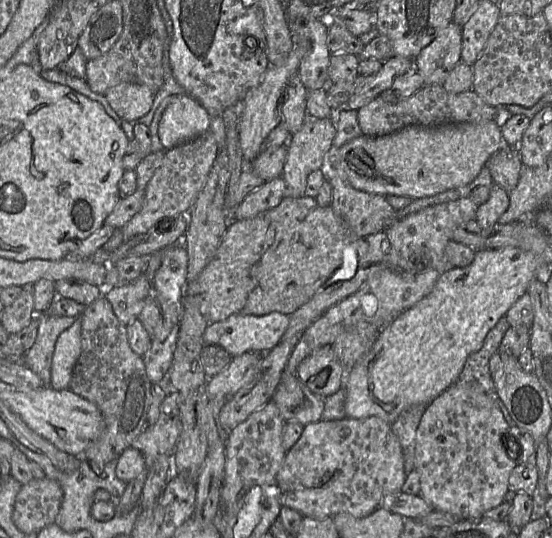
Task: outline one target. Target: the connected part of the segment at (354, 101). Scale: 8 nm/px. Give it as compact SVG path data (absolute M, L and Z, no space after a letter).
M392 56L374 75L357 76L352 83L329 86L325 89L328 106L335 113L358 111L392 86L394 81L415 70L414 61Z

